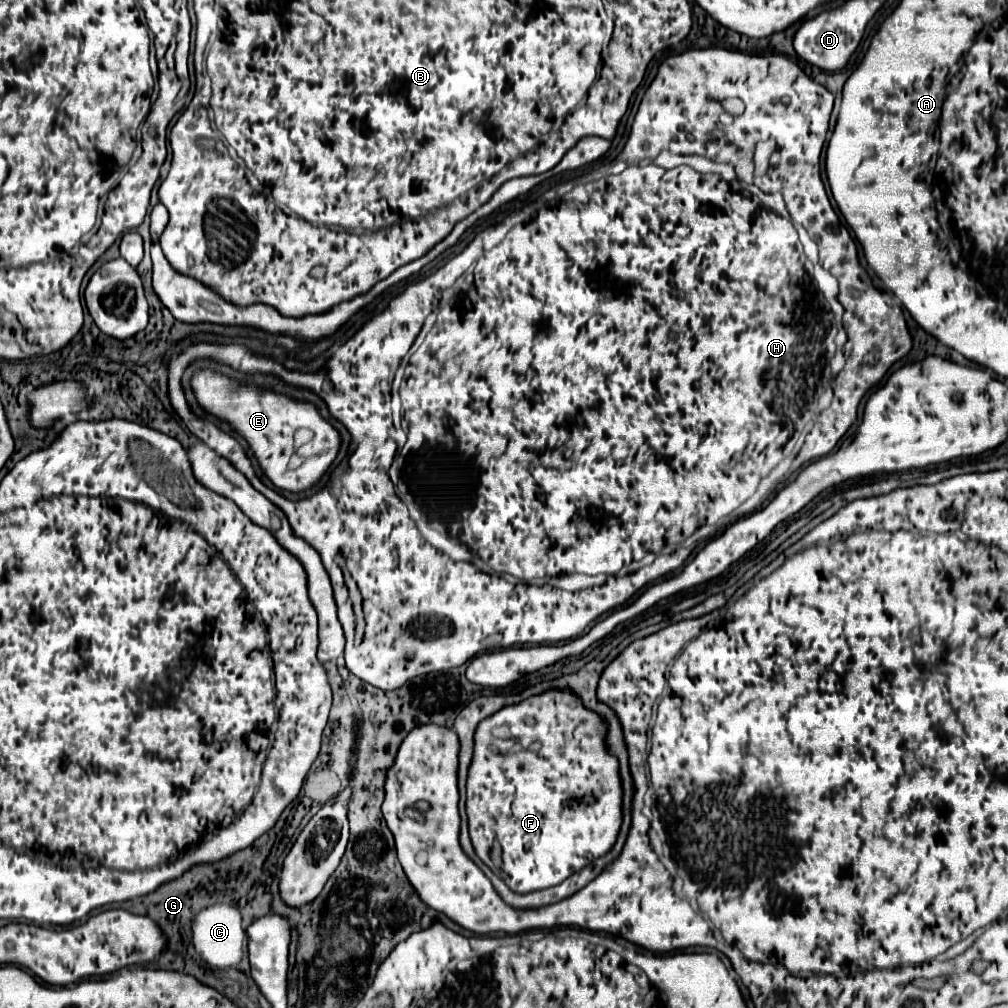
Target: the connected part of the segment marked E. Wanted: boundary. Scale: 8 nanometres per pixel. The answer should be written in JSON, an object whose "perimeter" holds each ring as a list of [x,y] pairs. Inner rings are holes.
{"perimeter":[[[211,370],[197,372],[191,382],[199,404],[209,414],[229,422],[249,442],[263,472],[277,488],[287,492],[307,490],[327,472],[327,468],[335,460],[341,438],[337,430],[321,418],[313,404],[297,402],[255,386],[245,386]],[[299,430],[311,432],[311,438],[301,446],[295,442],[295,434]]]}

